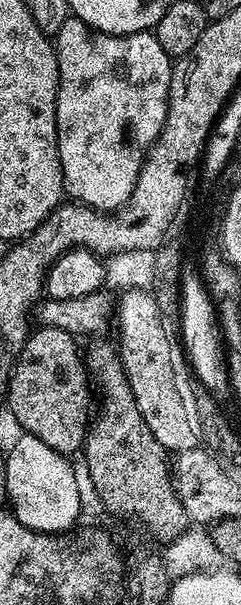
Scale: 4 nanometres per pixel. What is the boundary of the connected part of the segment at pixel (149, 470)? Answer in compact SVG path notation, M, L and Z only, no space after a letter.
M93 341L83 351L85 369L90 376L101 386L101 412L96 412L95 418L90 422L85 433L85 446L83 454L87 466L91 471L91 478L95 481L96 492L102 498L104 510L110 515L130 515L133 519L142 519L149 526L149 531L155 538L166 545L173 539L184 533L190 521L181 504L181 498L177 496L177 490L173 488L173 476L171 474L171 455L159 441L155 441L155 433L147 429L143 417L139 413L139 405L135 405L135 397L131 393L131 385L127 385L125 371L121 368L120 358L114 344L101 343L105 341Z

